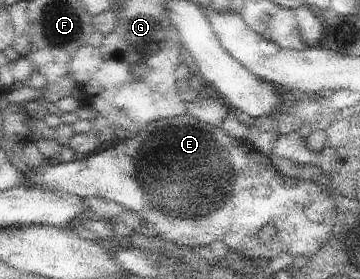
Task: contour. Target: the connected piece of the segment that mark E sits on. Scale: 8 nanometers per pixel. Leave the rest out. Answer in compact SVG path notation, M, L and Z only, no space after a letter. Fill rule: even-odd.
M186 113L184 115L173 117L170 119L161 119L160 121L151 121L148 126L141 129L134 137L127 140L117 140L112 145L104 146L101 151L93 154L88 154L85 159L74 160L66 163L59 161L50 162L45 167L30 170L26 175L27 185L29 187L40 188L41 190L52 190L60 194L74 194L86 198L92 196L95 198L105 199L106 201L115 201L122 204L130 211L136 211L142 220L148 221L154 225L158 235L166 240L169 245L176 250L184 245L192 248L200 248L209 246L216 240L223 241L231 251L240 251L246 259L258 259L258 257L272 259L281 253L291 254L293 257L298 255L313 255L325 244L325 241L330 237L330 231L336 224L338 212L334 200L326 192L322 191L318 185L308 183L306 189L296 189L296 180L291 177L278 173L274 167L270 157L265 156L255 146L253 140L243 141L237 140L229 135L221 127L210 125L209 123L200 123L199 119L192 117ZM266 226L274 226L276 237L268 244L261 244L259 240L259 231Z

